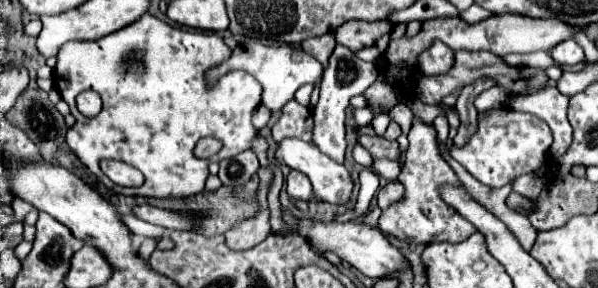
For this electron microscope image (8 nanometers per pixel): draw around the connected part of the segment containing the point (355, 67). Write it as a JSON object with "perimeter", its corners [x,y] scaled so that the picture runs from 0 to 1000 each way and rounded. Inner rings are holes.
{"perimeter":[[[564,153],[564,167],[557,174],[554,201],[550,201],[550,229],[540,250],[537,271],[537,319],[533,319],[533,361],[523,382],[523,417],[527,417],[527,444],[523,444],[523,500],[540,528],[550,535],[557,556],[564,556],[567,569],[574,569],[577,556],[577,382],[584,368],[584,340],[607,326],[607,313],[614,313],[614,299],[620,299],[634,264],[634,243],[627,236],[627,222],[620,215],[607,215],[600,208],[590,174]]]}

